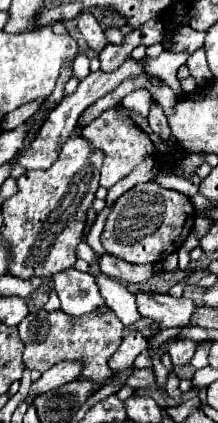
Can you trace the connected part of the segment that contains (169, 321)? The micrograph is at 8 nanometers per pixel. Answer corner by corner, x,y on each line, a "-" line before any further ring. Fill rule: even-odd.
137,293
137,307
143,317
157,321
163,329
171,329
191,325
193,309
197,305
187,297

